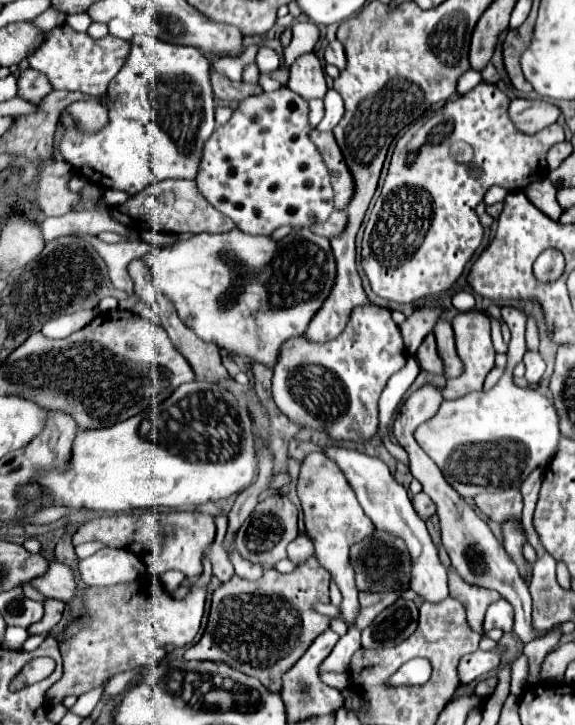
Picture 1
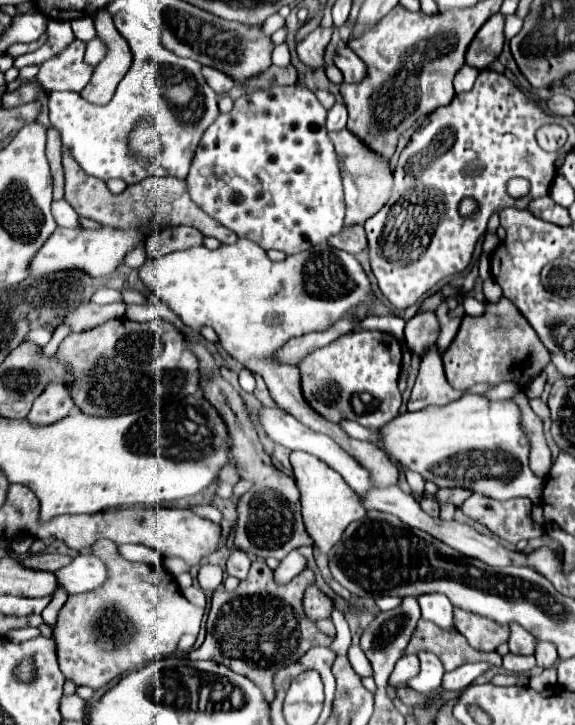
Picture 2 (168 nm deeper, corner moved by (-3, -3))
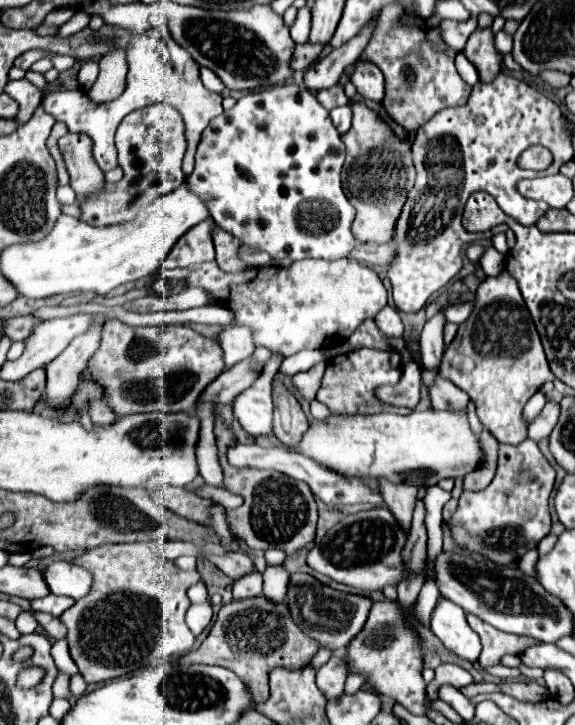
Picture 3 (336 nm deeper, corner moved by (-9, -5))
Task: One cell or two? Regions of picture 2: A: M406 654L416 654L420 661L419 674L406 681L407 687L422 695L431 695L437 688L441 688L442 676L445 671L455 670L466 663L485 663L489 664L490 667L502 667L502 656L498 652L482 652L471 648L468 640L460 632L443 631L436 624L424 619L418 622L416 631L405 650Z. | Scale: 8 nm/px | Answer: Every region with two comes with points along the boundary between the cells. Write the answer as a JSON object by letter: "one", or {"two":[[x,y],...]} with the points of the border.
{"A":{"two":[[415,653],[422,648],[431,651],[441,662],[445,670]]}}

